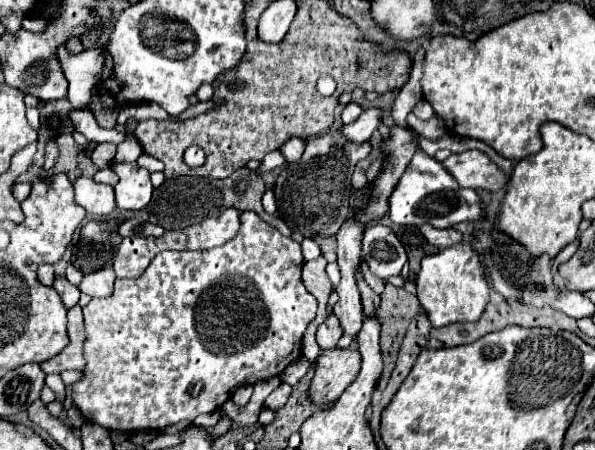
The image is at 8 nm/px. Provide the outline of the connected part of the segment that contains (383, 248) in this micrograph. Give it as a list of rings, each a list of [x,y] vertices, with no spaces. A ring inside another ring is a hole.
[[[379,223],[365,229],[361,251],[371,273],[381,279],[399,275],[407,261],[407,253],[397,235]]]

